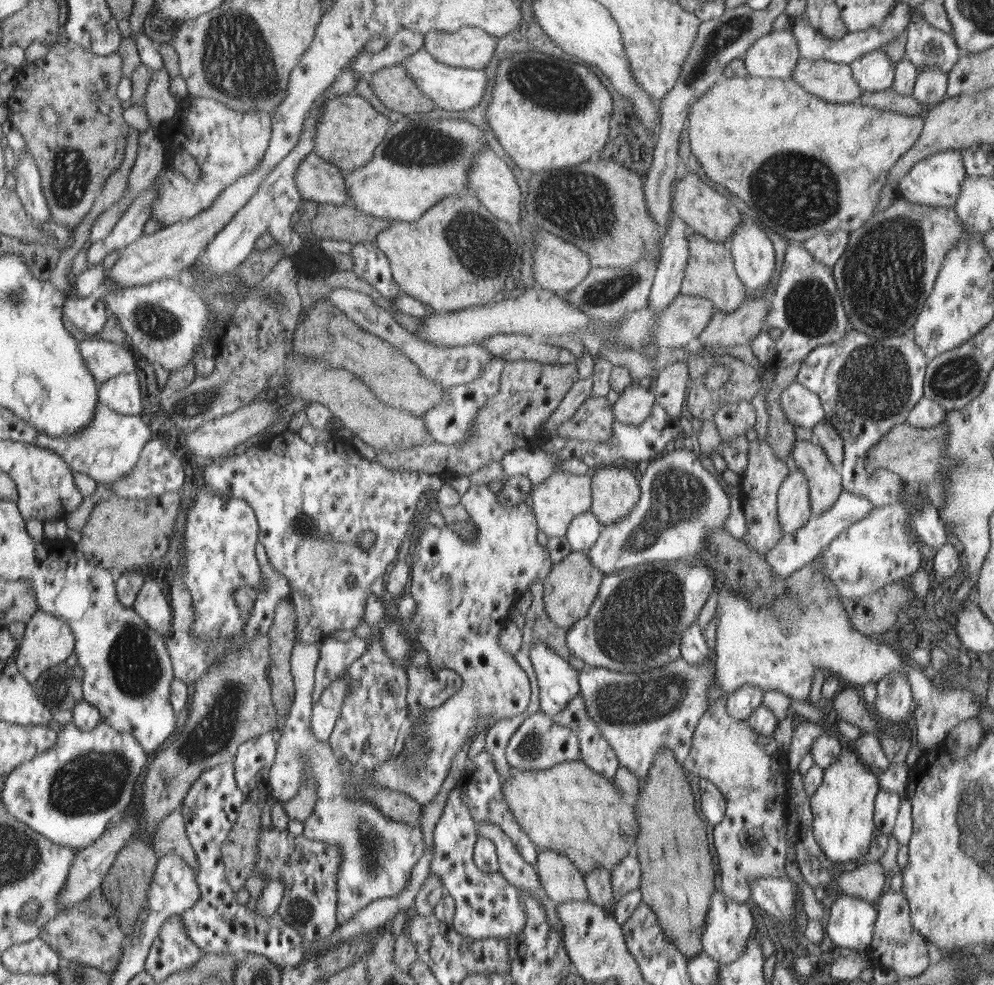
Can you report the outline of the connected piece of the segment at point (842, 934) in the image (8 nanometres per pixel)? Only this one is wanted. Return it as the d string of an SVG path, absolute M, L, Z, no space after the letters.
M841 894L830 908L825 931L837 948L869 951L875 936L876 917L875 903Z

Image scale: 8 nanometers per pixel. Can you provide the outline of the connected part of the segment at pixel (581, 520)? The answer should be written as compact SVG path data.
M591 511L576 517L576 520L572 521L571 526L568 527L566 534L572 552L588 552L589 548L597 541L601 527Z

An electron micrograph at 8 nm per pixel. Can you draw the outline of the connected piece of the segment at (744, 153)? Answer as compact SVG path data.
M750 74L745 77L722 78L714 83L700 98L693 102L687 118L691 151L703 166L708 180L714 186L728 188L732 194L742 198L756 214L760 214L759 218L766 226L774 228L774 220L776 220L774 232L786 236L785 239L791 242L805 242L808 238L816 236L818 232L842 231L850 233L860 229L864 222L873 217L879 201L879 192L884 185L888 184L889 170L905 152L914 146L914 143L919 139L920 130L924 123L924 118L900 115L887 110L876 111L874 107L860 102L836 103L822 100L806 92L793 78L753 77Z

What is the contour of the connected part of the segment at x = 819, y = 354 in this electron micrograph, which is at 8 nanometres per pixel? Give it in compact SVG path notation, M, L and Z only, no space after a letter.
M854 328L835 343L822 345L811 350L802 360L797 382L815 392L825 410L825 419L841 435L843 440L843 464L840 466L843 490L865 496L874 506L894 503L901 496L901 478L891 470L879 468L873 474L865 470L867 452L893 426L906 422L915 404L923 397L923 383L928 360L915 341L906 335L877 339Z

